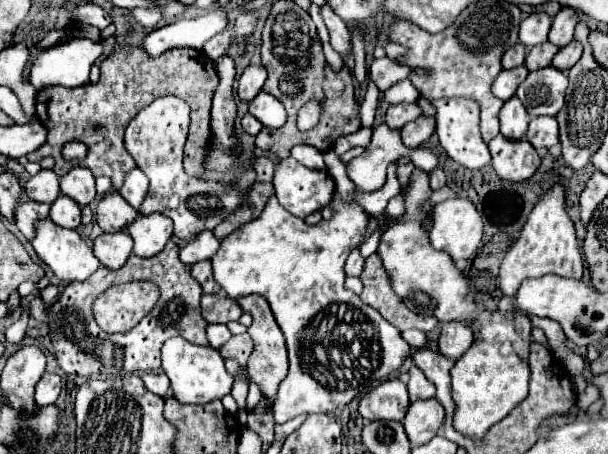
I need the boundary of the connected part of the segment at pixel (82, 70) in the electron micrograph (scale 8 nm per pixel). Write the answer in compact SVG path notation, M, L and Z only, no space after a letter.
M70 38L66 42L60 42L48 50L42 50L30 68L30 82L36 86L36 90L42 90L46 86L66 86L76 88L88 84L90 66L104 54L104 44L94 42L90 38Z

